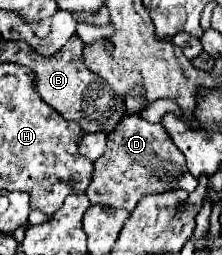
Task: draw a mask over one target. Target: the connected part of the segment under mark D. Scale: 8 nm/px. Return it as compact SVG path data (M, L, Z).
M128 115L108 135L106 153L94 161L94 177L86 195L90 203L102 203L108 207L122 207L132 211L144 195L166 191L194 191L196 179L186 171L186 159L174 147L170 135L160 123L148 123L140 115Z

